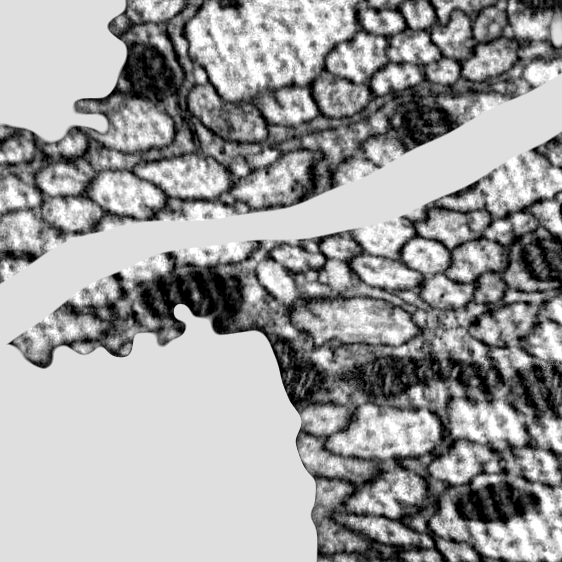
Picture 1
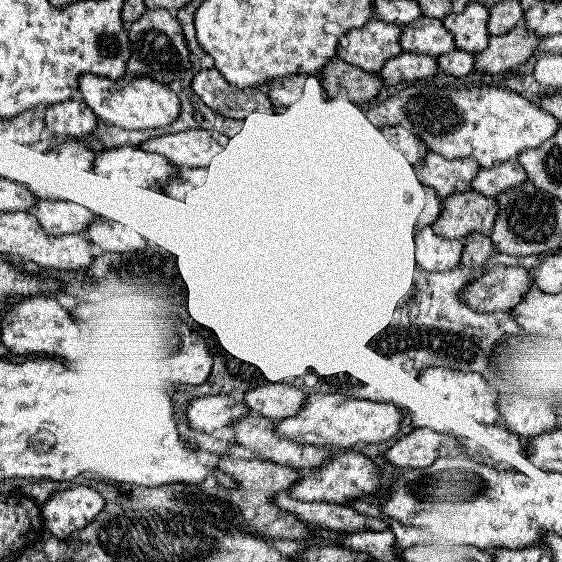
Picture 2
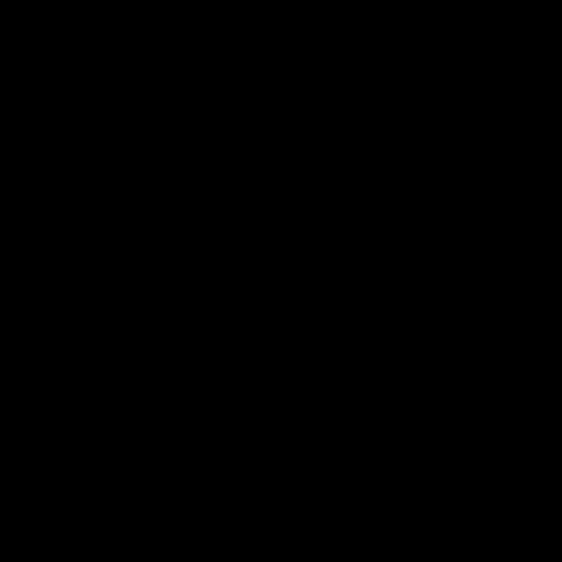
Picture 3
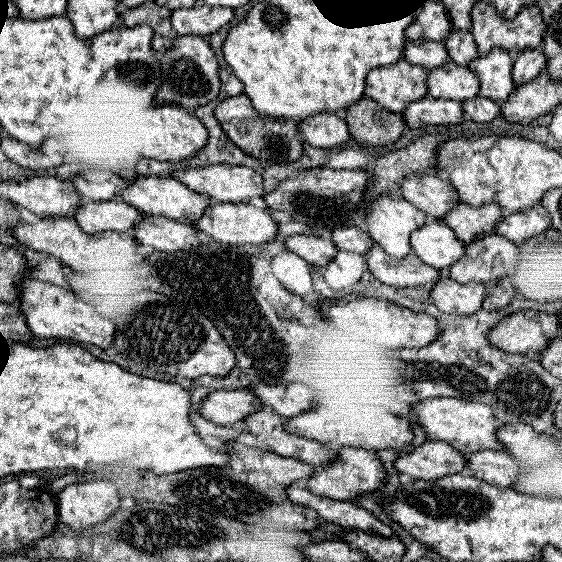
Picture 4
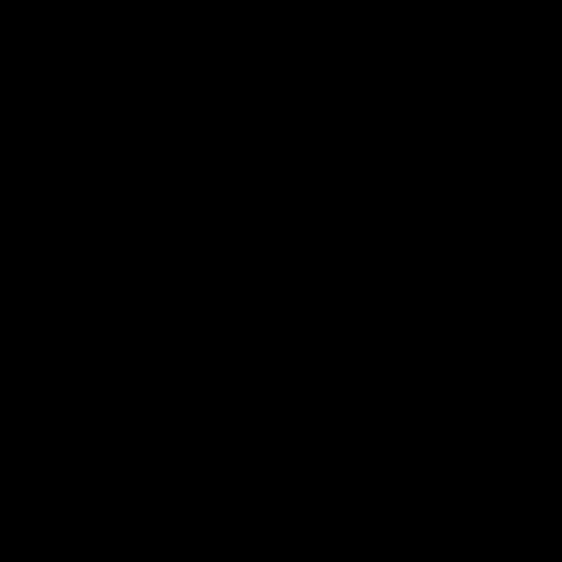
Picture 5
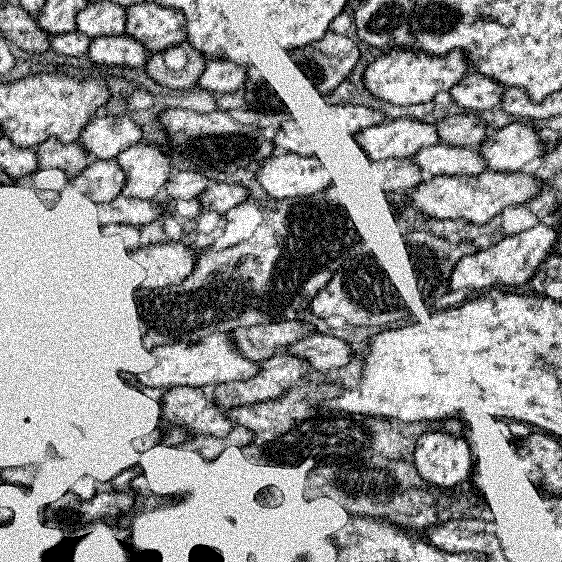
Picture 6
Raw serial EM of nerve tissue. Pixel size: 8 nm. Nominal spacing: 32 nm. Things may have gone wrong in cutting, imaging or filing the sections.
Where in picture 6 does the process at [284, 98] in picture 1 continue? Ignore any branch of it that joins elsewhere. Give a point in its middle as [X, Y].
[223, 78]

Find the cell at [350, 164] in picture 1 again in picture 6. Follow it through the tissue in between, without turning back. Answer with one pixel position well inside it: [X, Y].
[147, 169]

